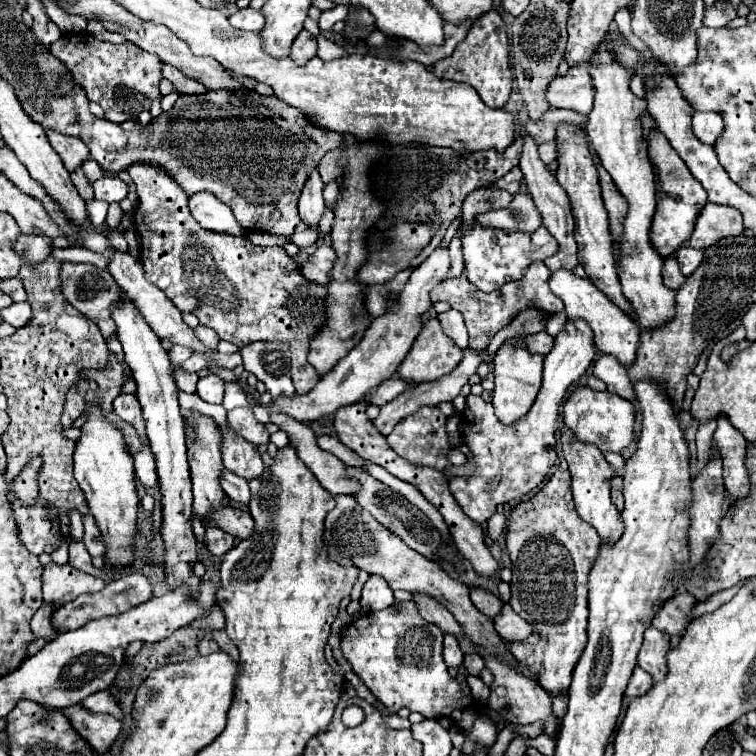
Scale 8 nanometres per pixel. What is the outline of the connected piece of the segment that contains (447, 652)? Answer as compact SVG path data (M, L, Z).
M445 635L445 649L443 649L443 657L447 667L459 667L463 663L463 651L457 643L457 639L453 635Z

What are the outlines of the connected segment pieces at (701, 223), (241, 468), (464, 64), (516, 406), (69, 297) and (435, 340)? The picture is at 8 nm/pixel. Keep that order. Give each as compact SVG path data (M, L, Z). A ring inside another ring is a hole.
M707 203L697 219L695 231L689 239L689 247L707 249L725 237L735 237L743 233L743 219L733 207Z
M233 429L221 431L221 435L223 435L223 441L221 441L223 465L247 481L261 475L263 461L257 451L257 445L245 441Z
M487 11L481 15L471 25L467 37L455 47L453 55L433 65L433 73L439 79L471 85L487 107L505 107L513 89L513 73L509 67L509 41L501 15L497 11Z
M523 337L505 341L493 359L493 373L495 373L495 391L493 391L493 407L497 411L497 417L501 423L511 425L517 419L521 419L533 405L539 387L541 387L541 375L543 375L543 357L531 355L529 349L523 343Z
M61 263L61 293L69 305L73 305L81 315L91 319L103 333L105 339L115 335L115 323L111 319L111 307L121 303L123 291L117 287L113 275L107 269L99 269L91 263Z
M429 319L397 373L409 383L425 383L447 375L461 359L463 351L443 333L439 321Z

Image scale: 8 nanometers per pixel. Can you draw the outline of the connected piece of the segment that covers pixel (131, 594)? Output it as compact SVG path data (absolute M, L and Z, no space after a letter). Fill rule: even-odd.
M129 573L121 579L115 579L109 585L105 585L103 591L93 593L93 595L81 595L75 601L57 609L55 615L53 615L53 625L57 625L57 629L59 629L57 635L59 635L59 633L69 631L69 629L79 629L93 619L101 619L101 617L107 617L107 615L121 615L121 613L129 611L131 607L137 607L137 605L145 603L149 597L151 597L149 579L143 573Z

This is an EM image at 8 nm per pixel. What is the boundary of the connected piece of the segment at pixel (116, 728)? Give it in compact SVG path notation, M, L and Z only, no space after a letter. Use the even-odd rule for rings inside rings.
M83 705L61 709L61 713L69 715L69 723L81 737L99 753L105 753L121 731L121 721L107 713L91 713Z

